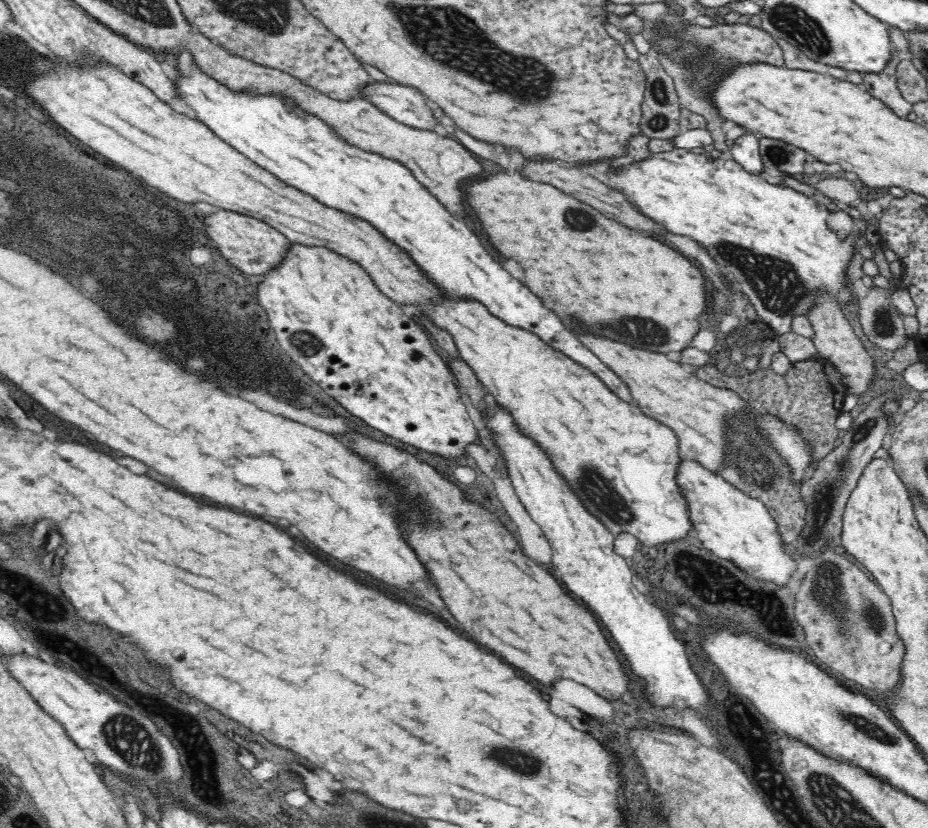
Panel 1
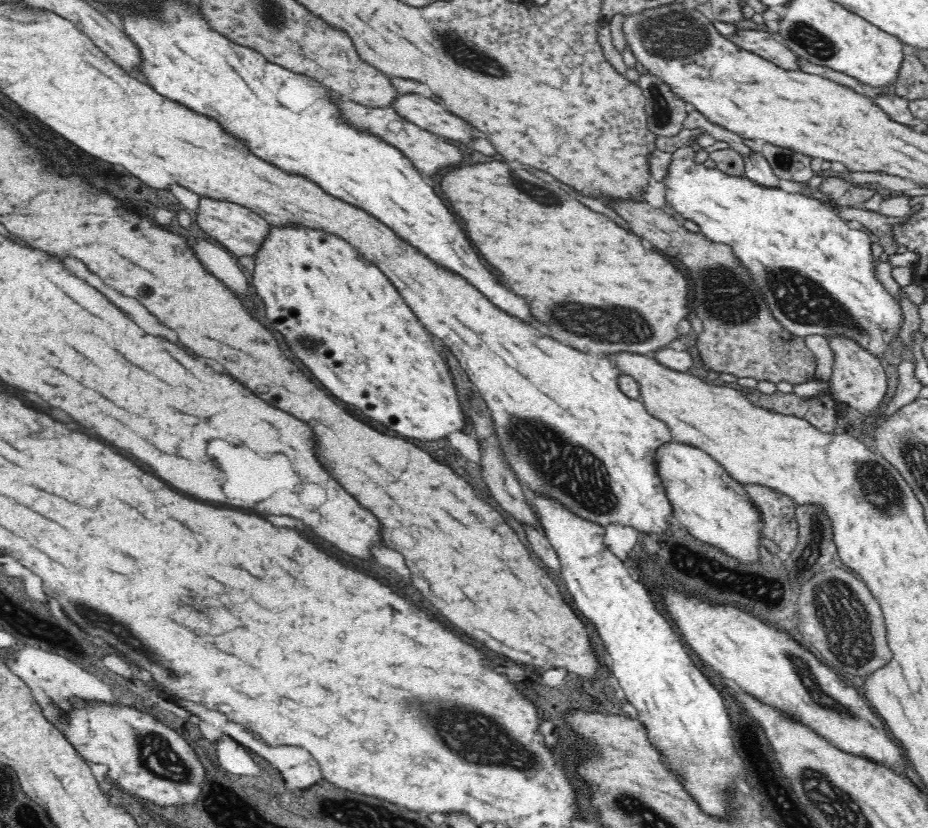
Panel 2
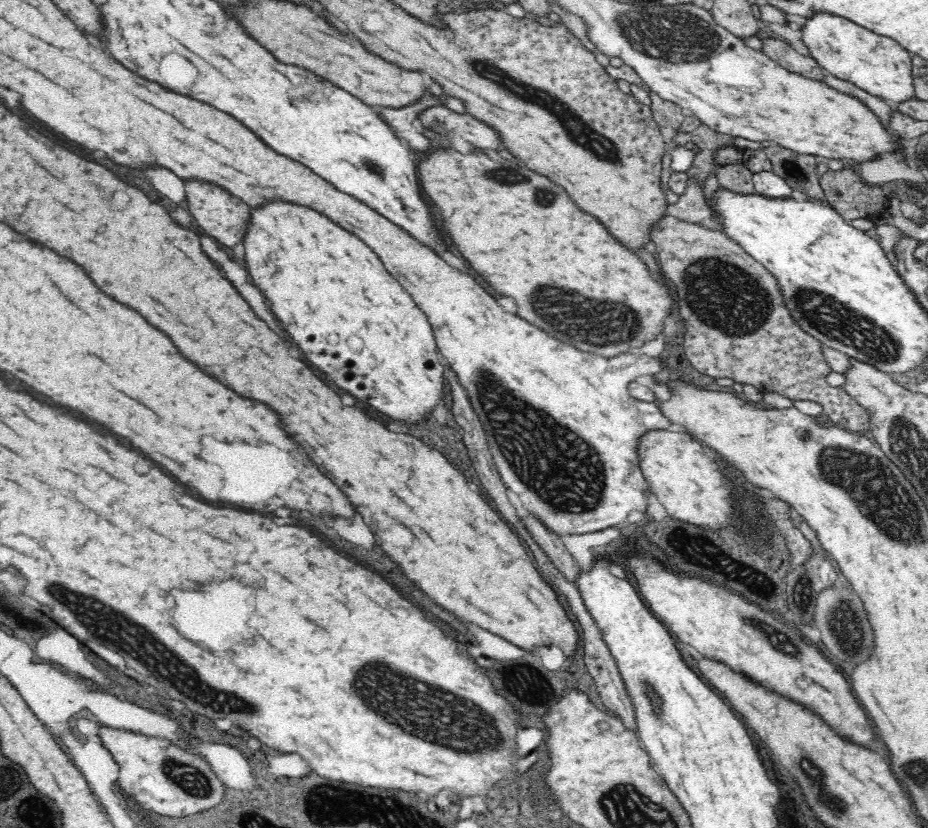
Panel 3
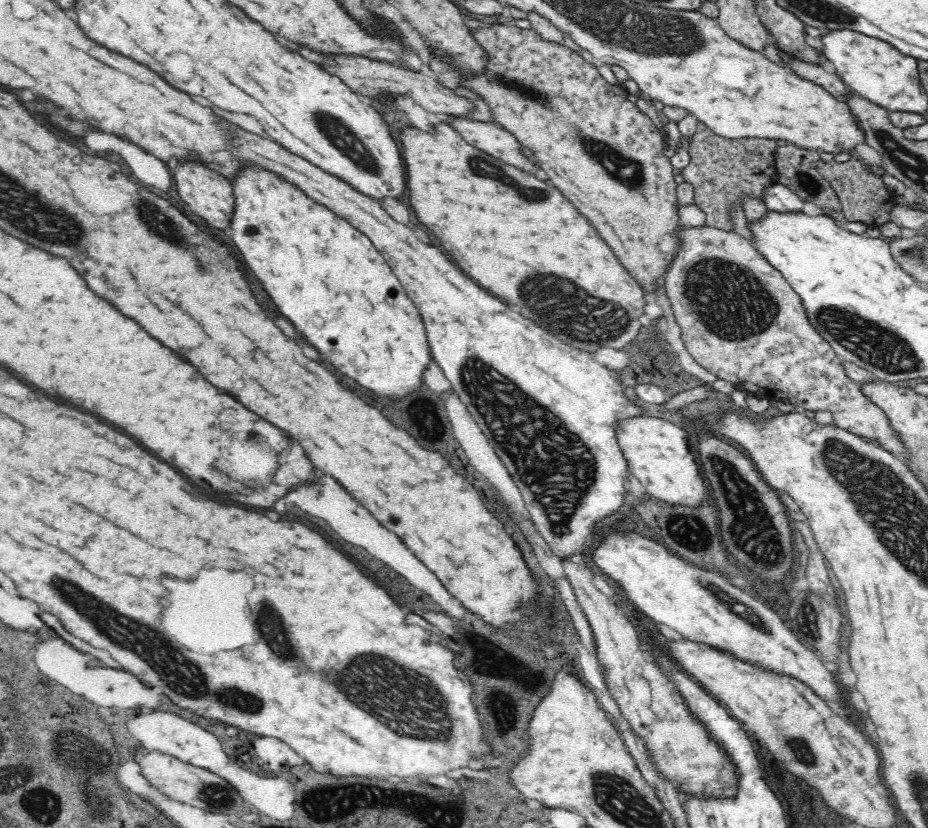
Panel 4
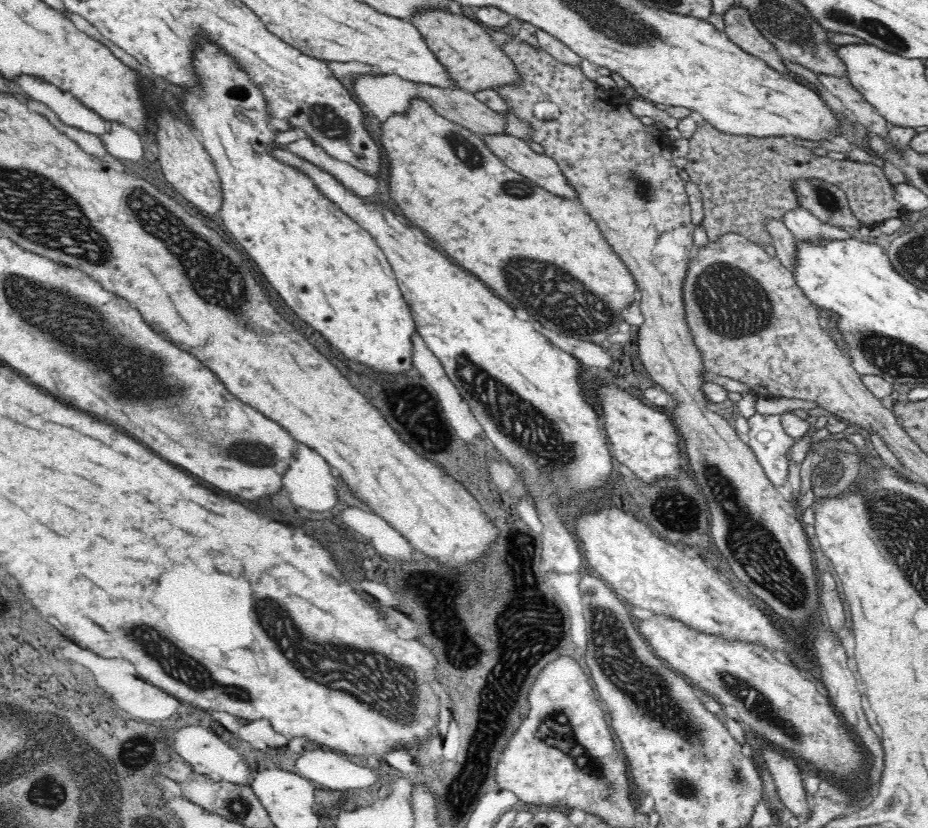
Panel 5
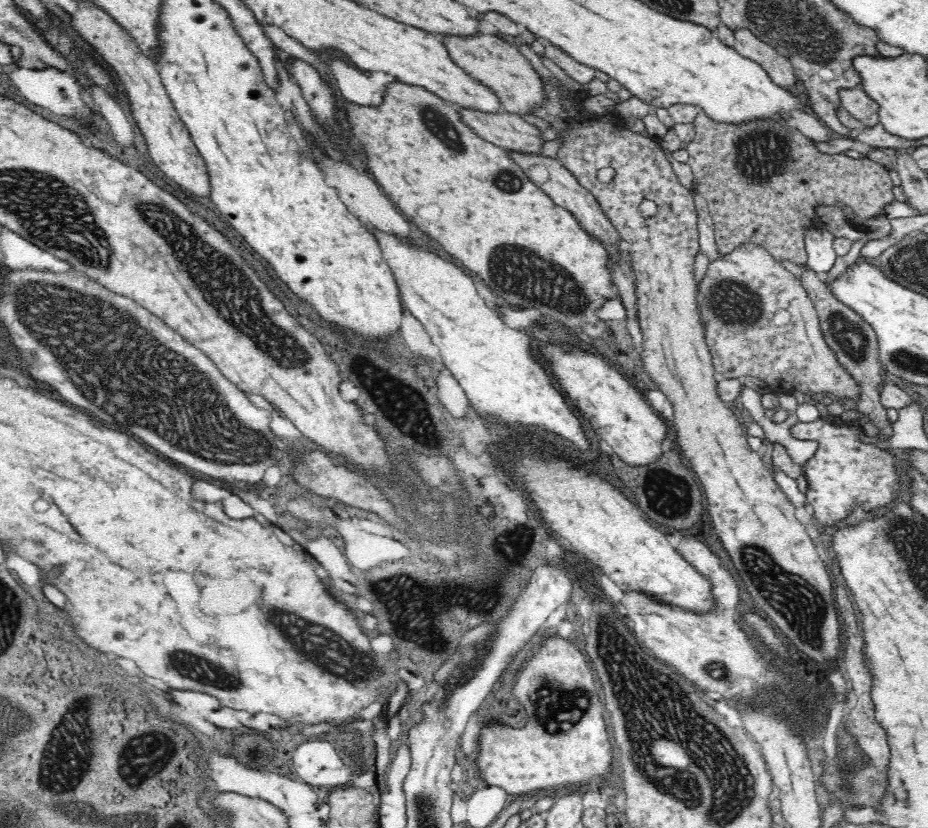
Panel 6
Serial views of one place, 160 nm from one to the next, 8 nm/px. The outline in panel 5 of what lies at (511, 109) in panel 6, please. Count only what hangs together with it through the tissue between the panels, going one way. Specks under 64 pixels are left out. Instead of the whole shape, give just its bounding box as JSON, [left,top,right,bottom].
[412,10,522,92]

